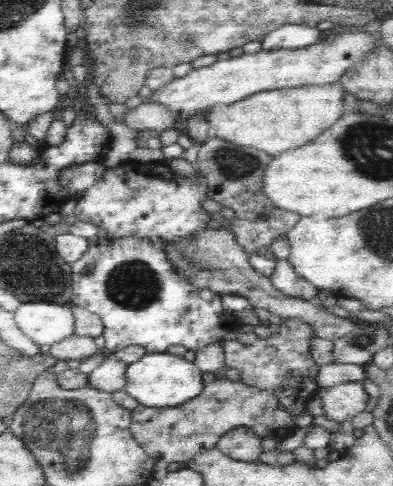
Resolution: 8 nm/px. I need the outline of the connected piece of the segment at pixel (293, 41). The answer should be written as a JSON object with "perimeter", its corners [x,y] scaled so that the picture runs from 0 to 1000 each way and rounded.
{"perimeter":[[[735,49],[684,66],[664,82],[664,103],[763,103],[802,93],[814,78],[807,56]]]}

